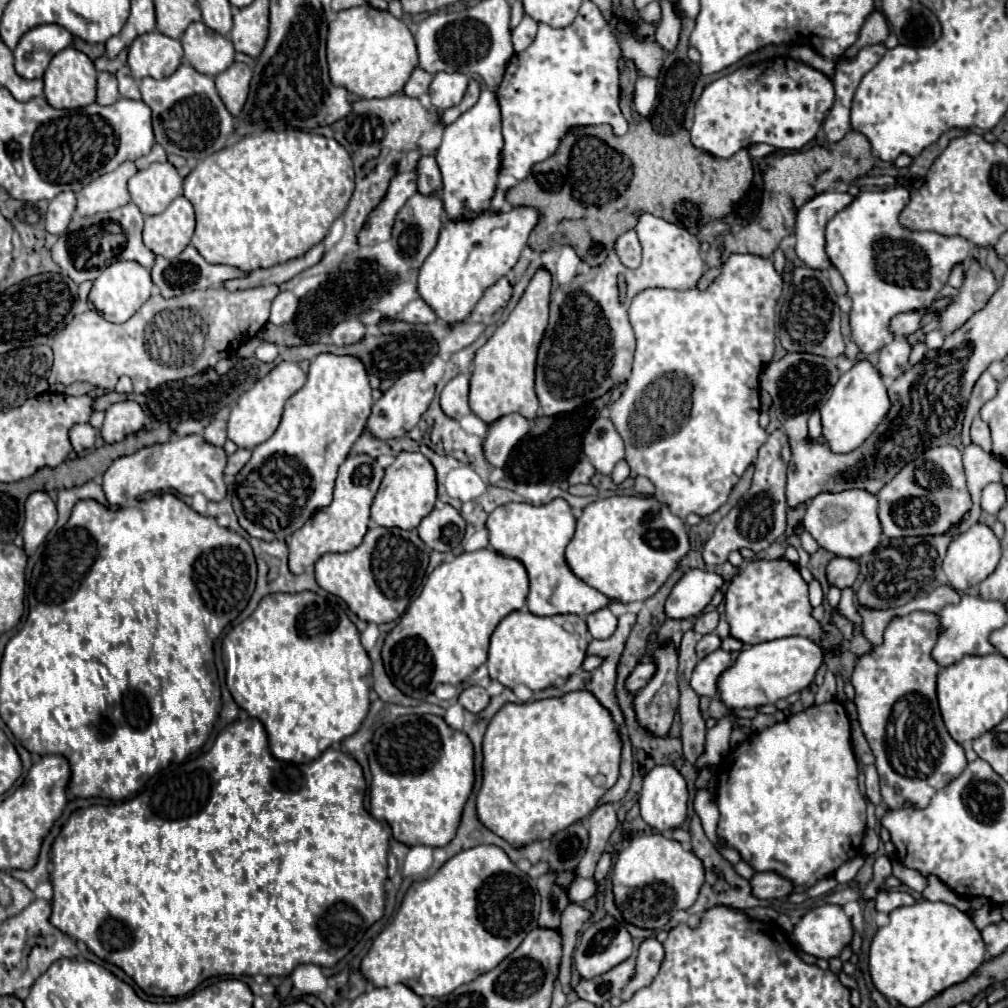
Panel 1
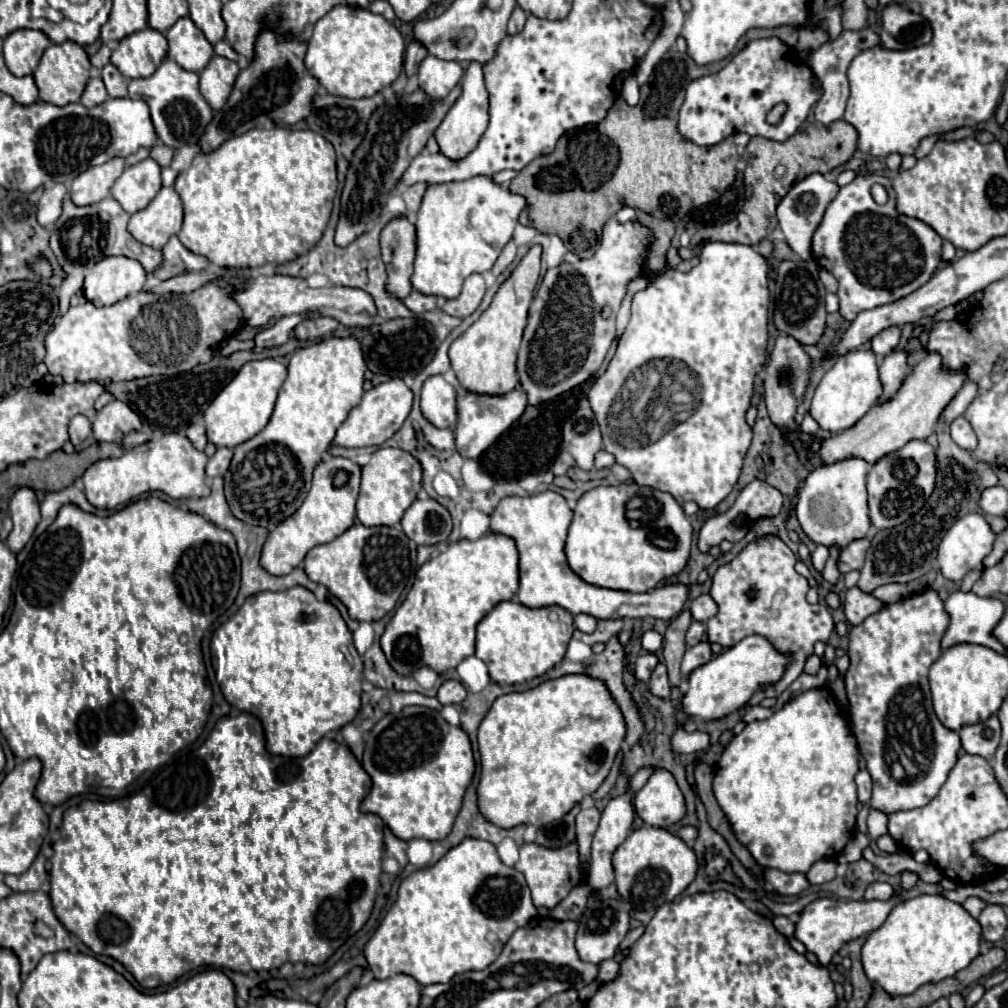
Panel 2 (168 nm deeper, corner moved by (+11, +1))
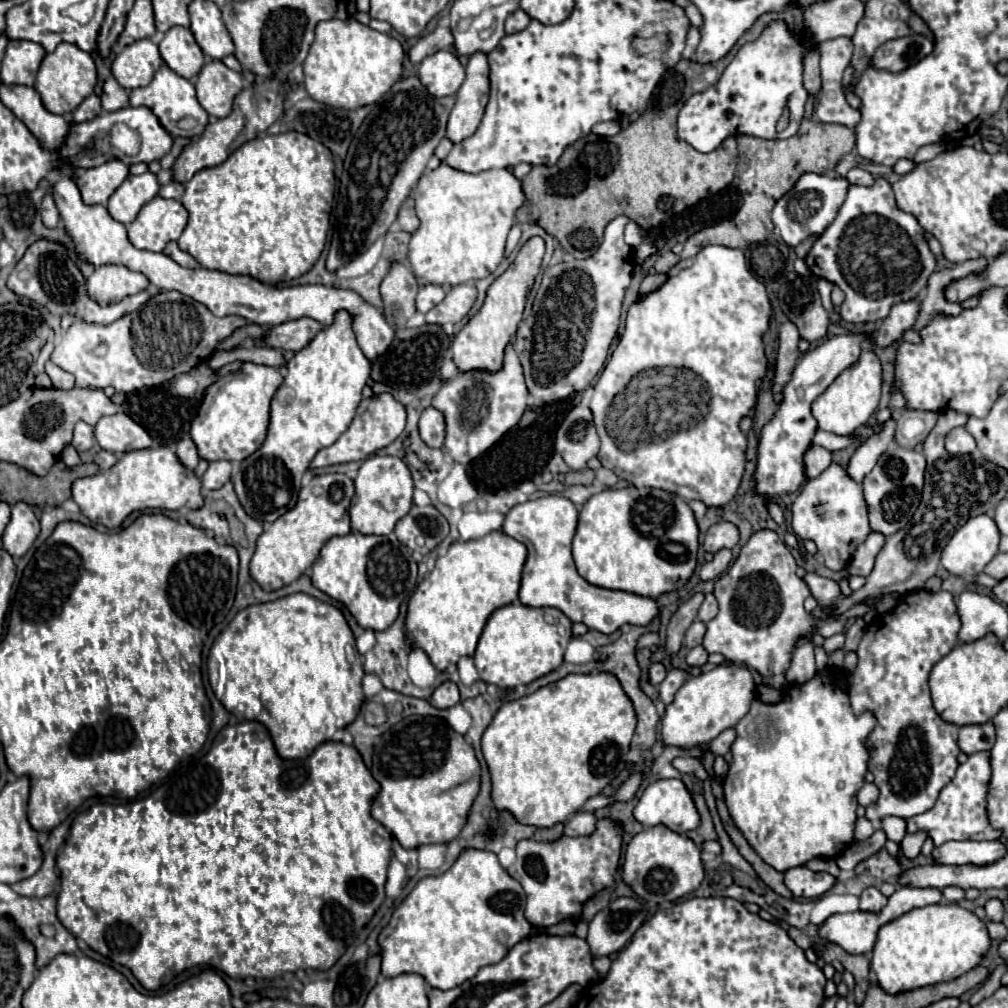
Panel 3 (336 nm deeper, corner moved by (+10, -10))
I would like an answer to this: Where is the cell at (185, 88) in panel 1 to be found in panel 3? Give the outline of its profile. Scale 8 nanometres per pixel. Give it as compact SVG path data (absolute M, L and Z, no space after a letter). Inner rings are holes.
M162 65L156 71L156 75L154 75L154 79L152 79L152 83L148 87L140 87L140 89L130 91L130 105L132 107L144 105L144 107L152 109L154 115L158 117L160 125L172 137L186 137L186 139L194 141L194 139L198 139L202 135L204 127L208 125L208 113L200 107L200 103L196 99L194 85L188 79L176 75L168 65Z

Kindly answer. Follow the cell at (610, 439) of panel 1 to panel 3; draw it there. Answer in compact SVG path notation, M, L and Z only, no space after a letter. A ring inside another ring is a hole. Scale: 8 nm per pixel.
M576 405L556 431L556 451L572 471L584 471L586 463L598 455L600 439L586 405Z

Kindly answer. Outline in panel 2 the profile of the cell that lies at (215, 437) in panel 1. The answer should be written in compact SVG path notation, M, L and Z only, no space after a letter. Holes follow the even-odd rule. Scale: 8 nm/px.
M199 422L199 424L191 424L187 428L187 438L189 442L197 448L197 450L203 450L205 444L207 444L207 436L205 436L205 424Z

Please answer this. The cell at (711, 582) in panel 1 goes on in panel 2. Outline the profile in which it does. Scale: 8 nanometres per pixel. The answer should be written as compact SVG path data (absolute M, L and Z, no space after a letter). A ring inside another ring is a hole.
M545 490L535 496L507 496L499 502L495 512L491 514L491 532L511 536L517 542L519 550L519 592L517 600L529 608L541 606L561 606L571 614L591 614L597 620L615 620L615 618L663 618L669 620L681 612L689 588L683 584L667 584L653 588L651 592L625 592L611 590L587 584L579 578L567 564L565 558L565 538L567 528L571 524L573 512L567 506L567 500L553 492Z

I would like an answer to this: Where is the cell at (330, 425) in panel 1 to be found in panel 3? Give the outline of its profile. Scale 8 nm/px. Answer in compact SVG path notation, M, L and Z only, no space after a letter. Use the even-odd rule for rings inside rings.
M346 311L336 313L336 319L330 327L324 327L310 345L306 345L302 351L298 351L286 365L288 373L284 377L284 383L276 391L270 407L270 425L268 425L268 437L264 445L246 457L240 463L238 473L232 477L234 491L238 495L238 501L242 509L256 519L258 523L274 523L278 517L282 517L294 503L298 503L298 491L302 489L302 477L310 469L310 463L314 455L330 447L352 423L356 415L356 407L362 401L362 389L370 377L370 361L364 357L360 347L356 345L356 337L352 331L352 317Z

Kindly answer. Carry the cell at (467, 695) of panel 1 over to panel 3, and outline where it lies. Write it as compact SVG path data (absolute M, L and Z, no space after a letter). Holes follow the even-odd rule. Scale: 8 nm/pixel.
M446 681L446 683L442 683L440 687L436 687L434 693L432 693L430 703L432 703L436 709L450 709L450 707L458 705L458 703L460 703L460 693L458 693L456 683Z

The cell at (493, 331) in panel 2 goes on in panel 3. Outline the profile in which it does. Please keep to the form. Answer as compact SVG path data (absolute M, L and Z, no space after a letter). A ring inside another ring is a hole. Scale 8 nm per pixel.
M532 237L524 247L520 249L518 257L510 265L510 269L500 275L488 289L486 301L480 307L480 311L462 327L462 331L456 335L452 343L452 359L458 367L458 371L500 371L504 363L504 351L506 345L514 343L518 325L524 315L524 307L528 301L528 295L532 291L534 279L538 275L542 257L544 257L544 241L540 237Z

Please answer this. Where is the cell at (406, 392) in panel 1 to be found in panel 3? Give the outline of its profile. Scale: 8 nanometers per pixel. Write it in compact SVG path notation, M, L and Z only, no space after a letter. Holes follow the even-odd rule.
M380 393L370 399L362 399L356 411L354 421L350 427L340 435L340 439L318 451L318 455L312 461L312 467L326 467L326 465L336 465L336 463L348 463L348 461L362 461L376 453L378 449L384 449L392 441L400 437L400 433L406 427L406 407L396 401L390 393Z

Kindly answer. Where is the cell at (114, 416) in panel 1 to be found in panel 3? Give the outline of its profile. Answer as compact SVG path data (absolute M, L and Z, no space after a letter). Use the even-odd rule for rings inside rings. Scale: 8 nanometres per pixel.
M114 413L102 417L94 427L94 435L102 449L112 451L116 455L146 449L152 445L150 435L126 413Z

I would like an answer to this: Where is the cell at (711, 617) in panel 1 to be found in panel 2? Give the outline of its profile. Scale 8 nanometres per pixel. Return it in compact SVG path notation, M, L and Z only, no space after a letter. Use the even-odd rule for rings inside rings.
M701 594L699 598L695 598L691 602L689 610L691 610L691 614L693 614L695 620L707 622L709 618L713 618L717 614L717 604L715 604L715 600L709 594Z

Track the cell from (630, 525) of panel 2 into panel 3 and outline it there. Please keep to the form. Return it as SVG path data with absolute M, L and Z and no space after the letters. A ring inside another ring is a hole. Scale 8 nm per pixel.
M606 489L590 497L578 517L576 535L572 541L572 557L578 573L596 587L626 591L642 597L660 597L662 593L680 589L696 569L698 525L684 499L662 489Z

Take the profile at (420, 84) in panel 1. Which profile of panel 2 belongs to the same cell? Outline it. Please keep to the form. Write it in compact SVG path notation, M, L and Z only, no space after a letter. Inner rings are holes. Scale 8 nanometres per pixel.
M413 40L407 46L407 50L405 50L405 72L407 72L407 76L417 74L417 68L419 68L419 64L421 64L421 60L425 56L427 56L427 50L425 50L425 46L421 42Z

